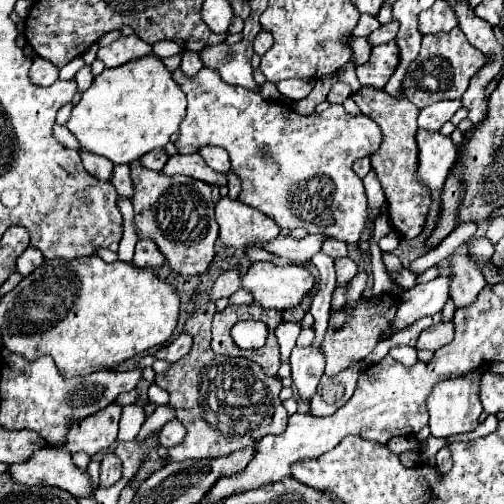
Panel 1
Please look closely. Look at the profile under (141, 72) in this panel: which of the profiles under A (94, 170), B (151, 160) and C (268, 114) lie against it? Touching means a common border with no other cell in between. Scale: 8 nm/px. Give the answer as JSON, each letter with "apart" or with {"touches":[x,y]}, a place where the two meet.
{"A":{"touches":[100,156]},"B":{"touches":[149,151]},"C":{"touches":[185,97]}}

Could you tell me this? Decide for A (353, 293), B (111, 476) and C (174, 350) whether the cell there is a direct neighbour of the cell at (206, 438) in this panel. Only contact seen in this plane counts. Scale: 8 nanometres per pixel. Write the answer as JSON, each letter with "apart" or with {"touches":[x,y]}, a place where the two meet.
{"A":"apart","B":"apart","C":{"touches":[188,349]}}

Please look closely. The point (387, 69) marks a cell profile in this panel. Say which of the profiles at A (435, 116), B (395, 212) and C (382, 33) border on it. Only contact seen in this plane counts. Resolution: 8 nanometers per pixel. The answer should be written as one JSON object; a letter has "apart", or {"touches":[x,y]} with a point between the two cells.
{"A":"apart","B":{"touches":[373,87]},"C":{"touches":[383,43]}}

